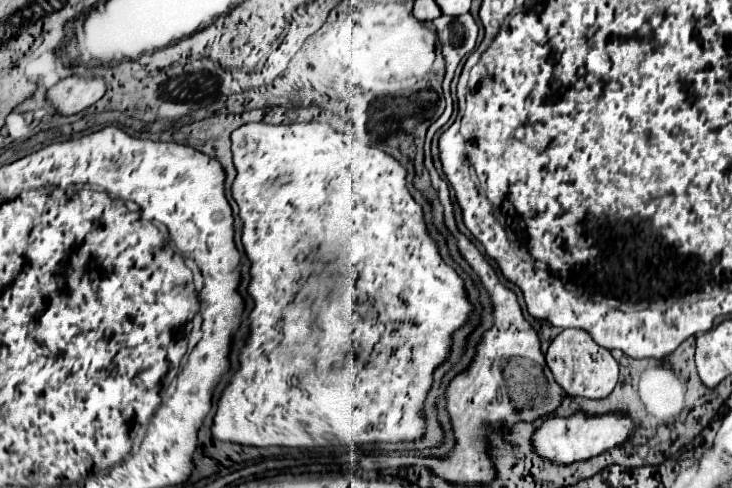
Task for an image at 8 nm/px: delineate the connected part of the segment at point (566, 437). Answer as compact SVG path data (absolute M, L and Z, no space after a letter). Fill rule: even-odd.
M575 413L567 419L559 419L559 417L545 419L545 423L537 429L533 441L535 441L535 451L539 455L557 463L575 463L595 457L615 447L617 443L623 443L625 439L631 437L631 433L633 433L633 423L629 417L621 413L609 413L603 417L585 417L583 413Z

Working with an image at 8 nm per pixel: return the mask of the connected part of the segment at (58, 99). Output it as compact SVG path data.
M71 75L61 79L47 91L47 101L61 115L75 115L95 105L107 93L107 83L101 75L79 77Z

